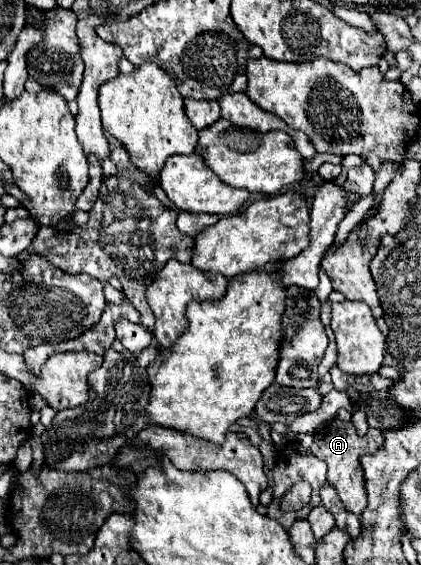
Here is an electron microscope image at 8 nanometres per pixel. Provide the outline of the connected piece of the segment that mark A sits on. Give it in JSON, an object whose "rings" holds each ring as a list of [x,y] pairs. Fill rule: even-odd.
{"rings":[[[339,418],[323,424],[315,434],[315,440],[311,444],[311,452],[321,458],[329,472],[327,472],[327,480],[337,488],[339,496],[341,496],[341,502],[345,504],[345,508],[353,514],[361,514],[365,510],[365,504],[367,504],[367,492],[365,492],[365,482],[363,476],[363,470],[361,464],[359,464],[359,456],[361,454],[373,454],[377,452],[377,448],[381,446],[383,438],[381,438],[381,430],[375,430],[375,428],[369,428],[367,436],[359,436],[355,432],[355,426],[351,422],[343,422]]]}

